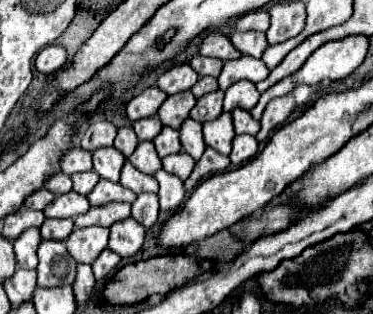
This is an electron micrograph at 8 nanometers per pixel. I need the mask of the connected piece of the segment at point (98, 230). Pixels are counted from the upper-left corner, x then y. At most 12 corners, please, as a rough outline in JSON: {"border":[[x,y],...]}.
{"border":[[74,229],[66,247],[78,263],[92,265],[108,247],[108,229]]}

